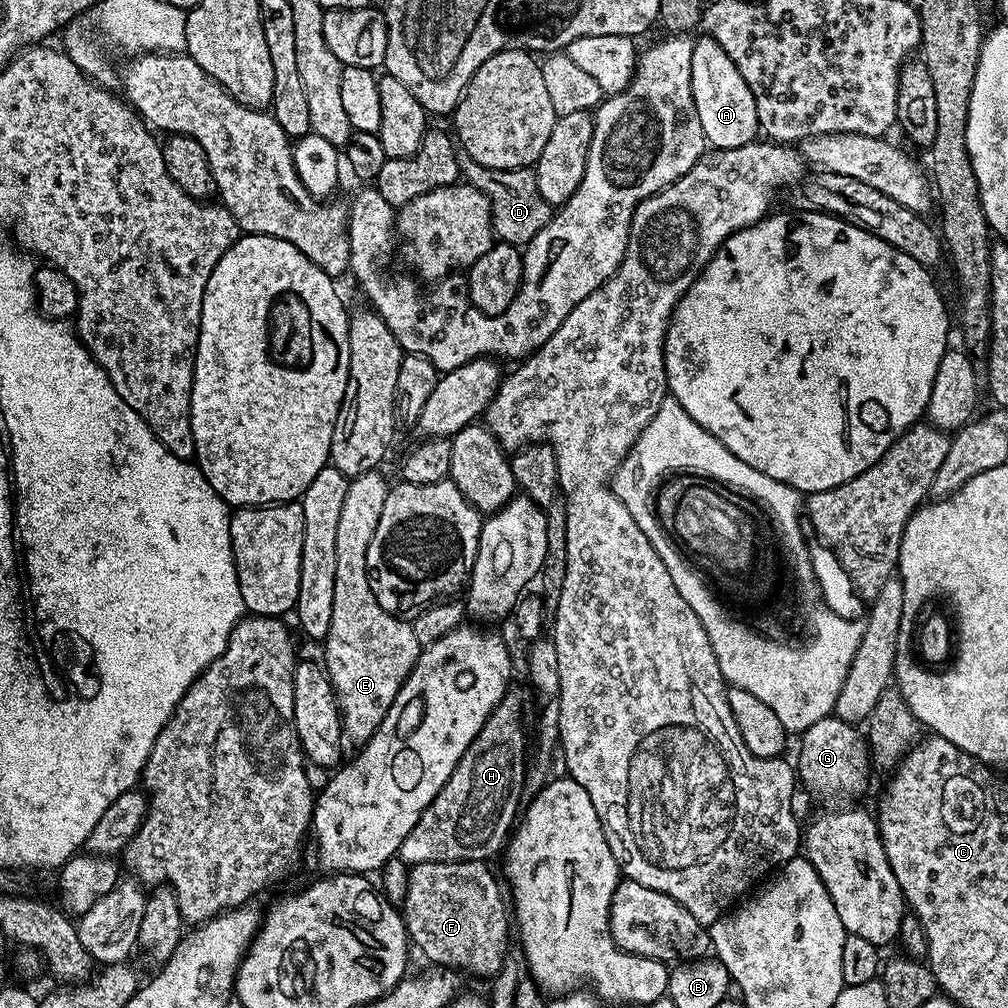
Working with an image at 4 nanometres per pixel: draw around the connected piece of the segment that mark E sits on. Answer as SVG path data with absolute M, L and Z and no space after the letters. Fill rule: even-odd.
M377 470L351 477L346 498L342 498L342 515L338 517L338 535L334 542L334 614L330 614L330 630L322 641L324 647L322 664L328 673L332 688L336 691L342 732L347 739L349 736L356 746L364 745L376 733L382 718L386 718L386 710L390 710L398 690L402 690L410 670L416 665L416 660L422 651L418 638L414 638L411 623L407 619L382 610L382 606L378 606L378 598L374 598L374 590L370 590L366 550L370 546L370 538L374 538L378 518L382 518L382 506L386 506L390 487L389 481L384 481L382 473L383 471Z

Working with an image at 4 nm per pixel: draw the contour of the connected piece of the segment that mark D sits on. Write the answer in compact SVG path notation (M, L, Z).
M461 155L460 175L467 183L482 190L482 194L486 194L492 207L492 231L497 241L527 246L552 221L553 205L548 204L542 194L538 194L536 173L531 167L507 168L498 172L474 162L474 158Z

